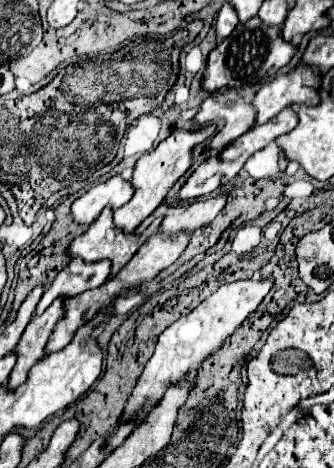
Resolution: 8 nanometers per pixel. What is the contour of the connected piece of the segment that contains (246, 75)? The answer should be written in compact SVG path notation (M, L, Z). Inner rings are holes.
M254 16L248 22L238 24L234 32L210 52L202 88L206 92L218 92L222 88L244 88L264 82L280 68L284 68L294 56L294 52L296 48L282 40L280 26L266 26L258 16Z

